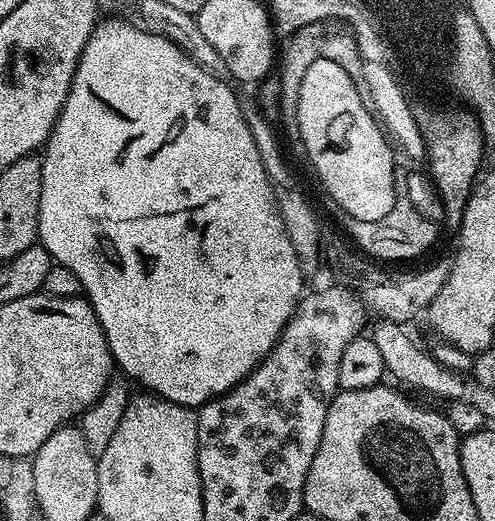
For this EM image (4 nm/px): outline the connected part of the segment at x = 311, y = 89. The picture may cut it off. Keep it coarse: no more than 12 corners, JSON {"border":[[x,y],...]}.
{"border":[[320,59],[296,134],[350,220],[396,203],[394,150],[352,78]]}

